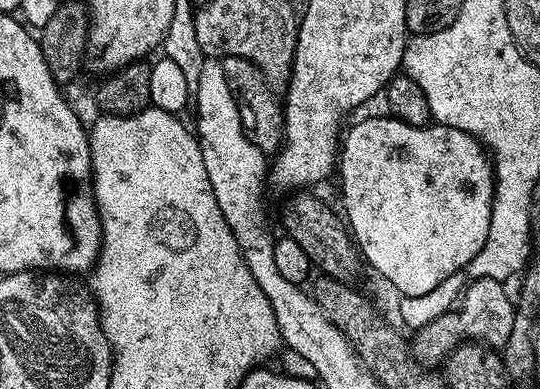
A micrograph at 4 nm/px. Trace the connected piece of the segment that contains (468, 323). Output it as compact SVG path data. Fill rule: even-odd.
M474 279L463 290L461 301L457 308L450 309L441 315L439 319L433 320L428 326L414 331L409 345L411 354L419 363L435 368L446 359L447 355L468 340L478 340L484 346L502 348L507 345L509 332L513 332L513 320L515 319L516 303L507 295L508 287L497 280ZM439 362L439 363L438 363Z

